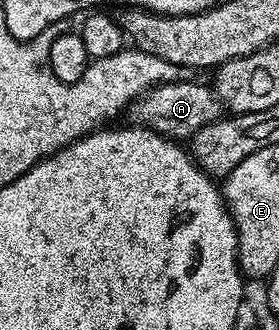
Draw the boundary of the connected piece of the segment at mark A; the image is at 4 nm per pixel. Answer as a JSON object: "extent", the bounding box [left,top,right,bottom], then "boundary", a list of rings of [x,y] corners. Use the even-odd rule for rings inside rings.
{"extent":[128,78,223,142],"boundary":[[[178,78],[170,84],[163,84],[143,93],[138,100],[128,105],[128,114],[134,125],[150,128],[171,140],[185,142],[196,132],[203,130],[203,126],[211,126],[211,122],[222,119],[223,105],[208,83],[196,84],[193,80]]]}

